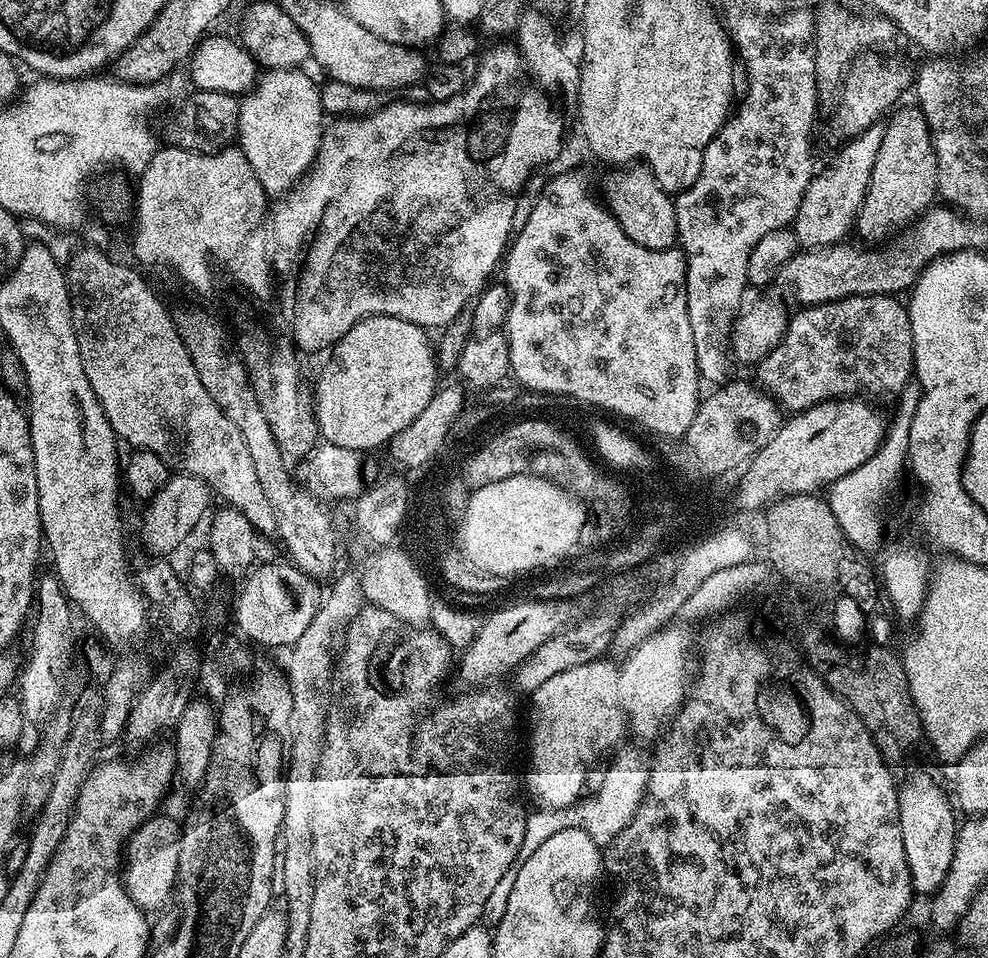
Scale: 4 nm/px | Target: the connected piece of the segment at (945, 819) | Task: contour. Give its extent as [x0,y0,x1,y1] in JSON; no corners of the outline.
[898,772,958,898]

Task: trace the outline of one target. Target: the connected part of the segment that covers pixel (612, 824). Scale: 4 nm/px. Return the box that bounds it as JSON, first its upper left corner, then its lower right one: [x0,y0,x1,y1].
[521,747,649,857]

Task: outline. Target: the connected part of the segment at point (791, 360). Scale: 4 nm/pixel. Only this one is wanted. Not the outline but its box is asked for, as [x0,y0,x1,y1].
[755,294,914,414]

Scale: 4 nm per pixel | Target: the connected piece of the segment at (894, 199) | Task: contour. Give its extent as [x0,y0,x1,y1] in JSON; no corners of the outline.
[855,107,938,242]

